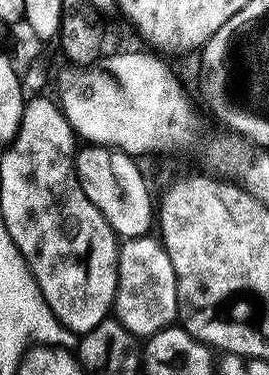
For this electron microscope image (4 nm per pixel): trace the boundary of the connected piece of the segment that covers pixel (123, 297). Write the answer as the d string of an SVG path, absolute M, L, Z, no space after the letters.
M153 235L128 238L119 249L116 320L139 339L148 339L176 322L173 320L177 317L177 301L179 290L175 267L171 267L164 244Z

